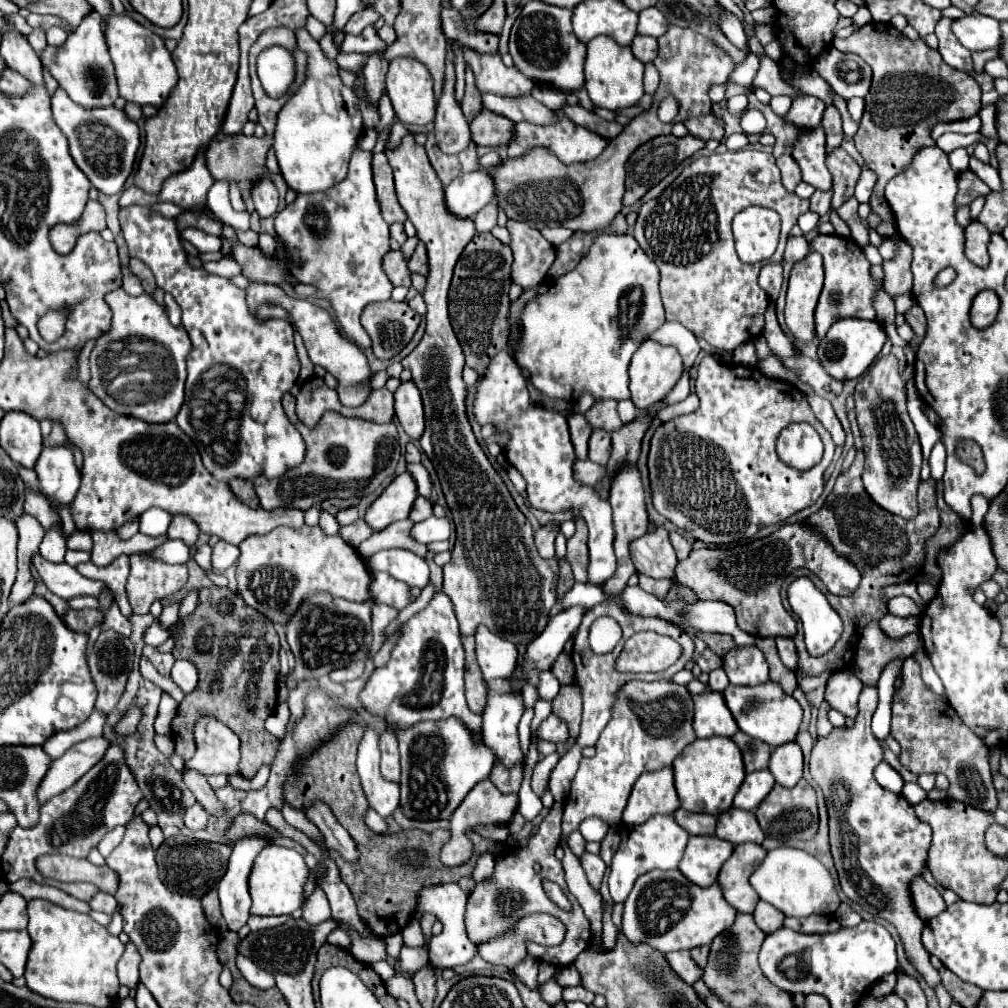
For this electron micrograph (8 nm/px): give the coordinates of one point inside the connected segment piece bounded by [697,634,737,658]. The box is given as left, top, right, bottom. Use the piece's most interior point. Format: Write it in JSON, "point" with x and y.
{"point":[720,643]}

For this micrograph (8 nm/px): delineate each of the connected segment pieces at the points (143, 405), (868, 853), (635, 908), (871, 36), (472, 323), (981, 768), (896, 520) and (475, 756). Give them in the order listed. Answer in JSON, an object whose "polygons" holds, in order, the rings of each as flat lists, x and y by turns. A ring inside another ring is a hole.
{"polygons":[[[117,288,105,294,105,302,111,308,111,326,95,340,95,348,91,350,91,380,89,390,113,412,133,416,145,422,169,422,177,416,183,404,183,388,187,378,187,356,191,354,191,340,183,326,175,328,167,312,161,304,157,304,149,294,129,296,123,288],[127,348,131,354,145,354,145,366,137,366,133,370,121,370,119,378,125,378,121,386,113,386,117,380,111,370,107,370,107,358,127,356]],[[865,684,853,730,831,730,829,736,819,738,811,752,809,770,827,802,829,844,841,890,851,902,857,902,869,914,881,916,897,928,913,966,935,988,939,984,939,972,929,962,929,952,921,942,925,924,917,918,909,898,909,882,921,876,927,860,931,828,917,820,913,806,901,794,881,788,873,778,875,766,883,760,883,746,871,732,871,716,877,700,877,686]],[[653,870,635,880,625,900,621,930,631,944,649,944,661,954,667,954,711,944,717,934,733,924,735,914,737,910,725,902,717,884,701,888,681,876,679,870]],[[869,22,849,38,835,38,833,46,841,52,861,56,873,68,871,90,865,96,865,112,853,140,865,166,877,174,869,202,873,212,881,218,877,232,891,236,897,229,892,212,885,204,883,188,887,180,909,164,917,148,933,144,931,130,935,124,975,116,981,108,981,90,971,74,949,68,937,50,929,48,923,40,909,40,891,24],[911,124,915,124,915,128]],[[475,234,473,240,465,246,451,280,449,290,449,316,455,330,455,336,461,342,465,362,479,376,485,376,485,370,493,356,499,350,507,348,507,314,509,314,509,272,513,264,511,248,499,242,493,234]],[[915,658,903,662,903,688,893,702,891,736,901,744,901,764,913,774,943,772,951,786,949,798,973,804,981,810,993,810,997,806,995,788,989,768,989,748,985,742,969,730,949,702,935,696,921,680,921,666]],[[859,450,851,468,837,478,835,488,827,496,827,502,823,504,823,508,815,512,811,518,807,518,807,522,811,526,817,526,817,530,821,530,821,534,827,536,827,540,835,546,835,550,843,554,845,558,849,558,863,576,859,588,851,596,843,596,843,598,827,596,833,608,837,608,837,612,841,614,845,630,841,640,827,654,817,658,809,658,809,656,799,658,799,668,809,670,813,674,819,674,823,670,829,670,829,672,845,670,851,664,853,652,857,650,865,624,869,624,875,618,881,618,883,612,887,610,887,604,881,600,881,586,915,580,917,570,925,562,925,542,939,528,939,510,935,504,933,478,923,480,919,484,919,494,917,494,919,514,911,520,905,520,873,504,873,500,869,498,869,494,865,492,861,484,861,472,863,472,863,452]],[[455,716,437,722,421,722,413,728,399,730,397,738,401,750,401,808,409,818,449,818,469,790,481,780,487,780,495,766,493,750,483,740,473,740,473,732,461,718]]]}

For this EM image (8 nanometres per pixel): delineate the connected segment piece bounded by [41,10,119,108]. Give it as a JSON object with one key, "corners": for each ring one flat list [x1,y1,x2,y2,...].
{"corners":[[95,10,83,18,73,36,69,36,61,48,47,46,41,60,53,74,53,78,59,82,59,86,69,94,69,98,81,104,83,108,111,106,119,98,113,74,113,62,109,58,105,36,101,32,101,16]]}

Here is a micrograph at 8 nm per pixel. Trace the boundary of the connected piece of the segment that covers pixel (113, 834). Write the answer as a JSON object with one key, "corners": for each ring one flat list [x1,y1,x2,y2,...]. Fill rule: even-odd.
{"corners":[[117,826,117,828,109,830,109,832,103,836,103,840,101,840,99,846,97,846,103,858,107,858,107,856,111,854,111,850,123,840,123,834,125,834,125,826]]}

